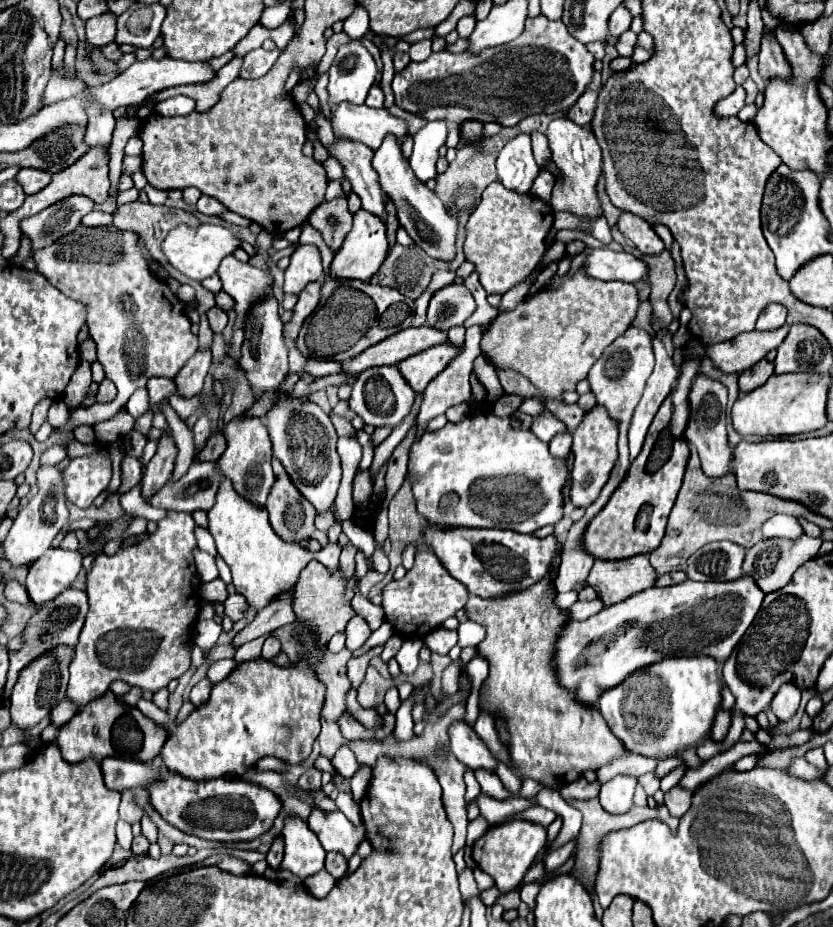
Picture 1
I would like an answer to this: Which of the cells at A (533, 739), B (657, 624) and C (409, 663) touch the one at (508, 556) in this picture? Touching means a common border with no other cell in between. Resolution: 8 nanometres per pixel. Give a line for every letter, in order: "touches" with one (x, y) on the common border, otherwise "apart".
A: touches (507, 593)
B: apart
C: apart

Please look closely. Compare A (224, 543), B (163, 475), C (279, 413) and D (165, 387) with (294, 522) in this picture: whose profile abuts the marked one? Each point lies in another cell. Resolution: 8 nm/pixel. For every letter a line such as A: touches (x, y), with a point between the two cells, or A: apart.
A: touches (274, 530)
B: apart
C: touches (294, 484)
D: apart

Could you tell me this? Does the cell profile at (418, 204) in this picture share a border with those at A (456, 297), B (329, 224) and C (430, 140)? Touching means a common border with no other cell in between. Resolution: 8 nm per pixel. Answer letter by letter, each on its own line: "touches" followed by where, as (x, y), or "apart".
A: apart
B: apart
C: touches (414, 174)

